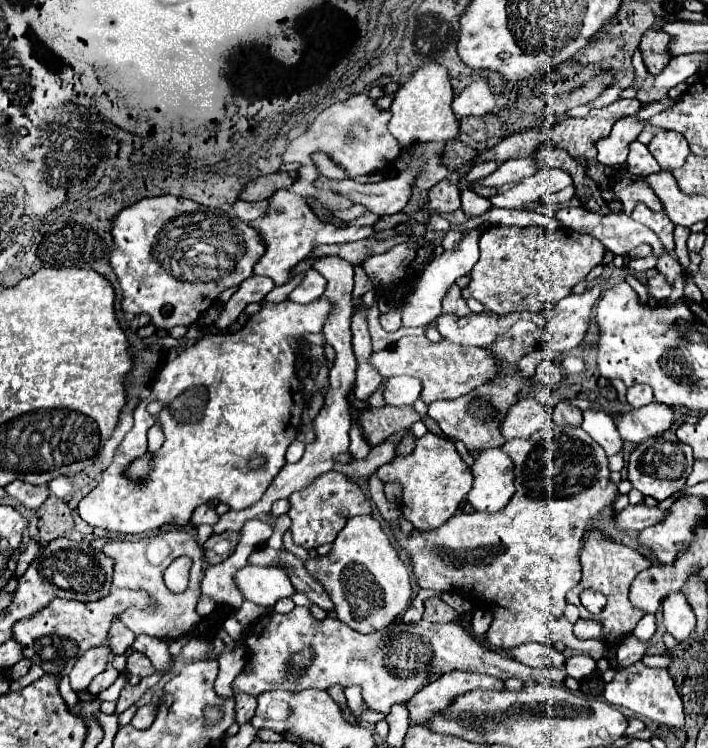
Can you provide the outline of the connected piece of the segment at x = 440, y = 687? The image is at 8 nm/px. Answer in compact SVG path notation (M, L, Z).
M461 670L443 674L439 680L425 686L417 692L409 702L409 722L417 726L427 726L433 714L445 712L459 694L471 690L503 690L503 682L497 678L489 678L485 674L465 674Z

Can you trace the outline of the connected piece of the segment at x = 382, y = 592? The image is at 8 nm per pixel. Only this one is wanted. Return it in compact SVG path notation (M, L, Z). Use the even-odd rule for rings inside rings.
M357 516L357 518L351 518L345 524L345 528L337 534L337 538L333 542L333 550L327 556L309 558L305 562L305 570L329 594L329 598L333 602L333 612L337 614L337 620L345 622L355 632L367 634L367 632L383 630L393 620L397 620L397 616L411 602L411 580L409 580L409 572L407 572L405 564L401 562L401 558L397 556L397 550L389 542L389 536L383 532L381 524L373 516Z

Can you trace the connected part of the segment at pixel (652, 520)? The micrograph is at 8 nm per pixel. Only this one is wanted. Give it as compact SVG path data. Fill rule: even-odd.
M629 504L617 516L617 526L623 530L643 530L647 526L655 526L667 514L669 514L669 510L665 510L665 508L651 508L647 504L635 504L635 506Z

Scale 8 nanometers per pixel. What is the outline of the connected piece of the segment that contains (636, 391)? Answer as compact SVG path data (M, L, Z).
M631 386L627 390L627 402L633 406L633 408L641 408L641 406L647 406L653 402L653 390L649 386Z

